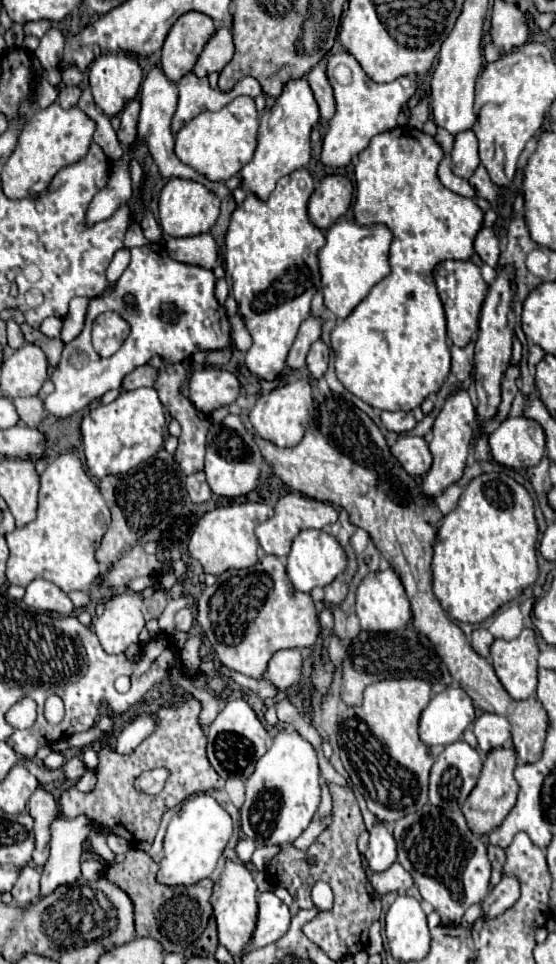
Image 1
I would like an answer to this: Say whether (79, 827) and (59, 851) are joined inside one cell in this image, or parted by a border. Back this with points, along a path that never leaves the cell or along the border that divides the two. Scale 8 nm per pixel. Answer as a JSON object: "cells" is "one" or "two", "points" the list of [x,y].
{"cells":"one","points":[[67,839]]}

